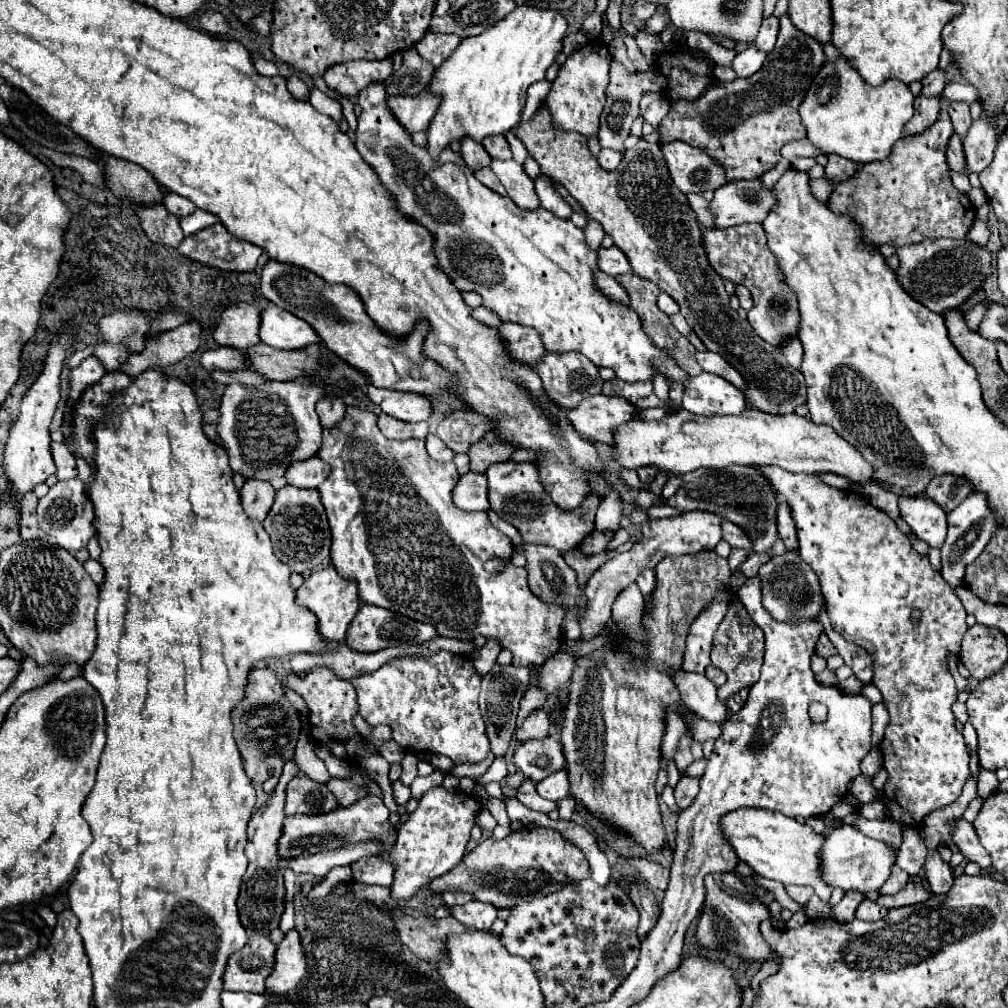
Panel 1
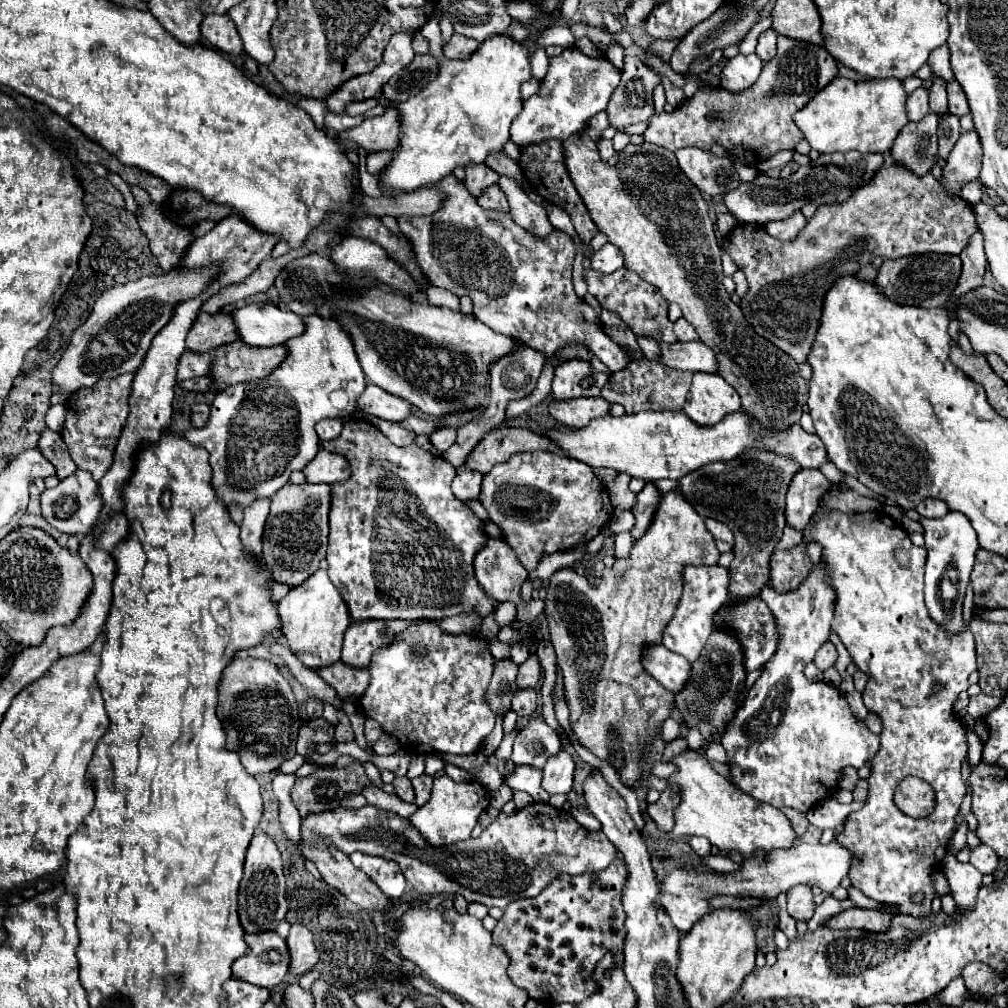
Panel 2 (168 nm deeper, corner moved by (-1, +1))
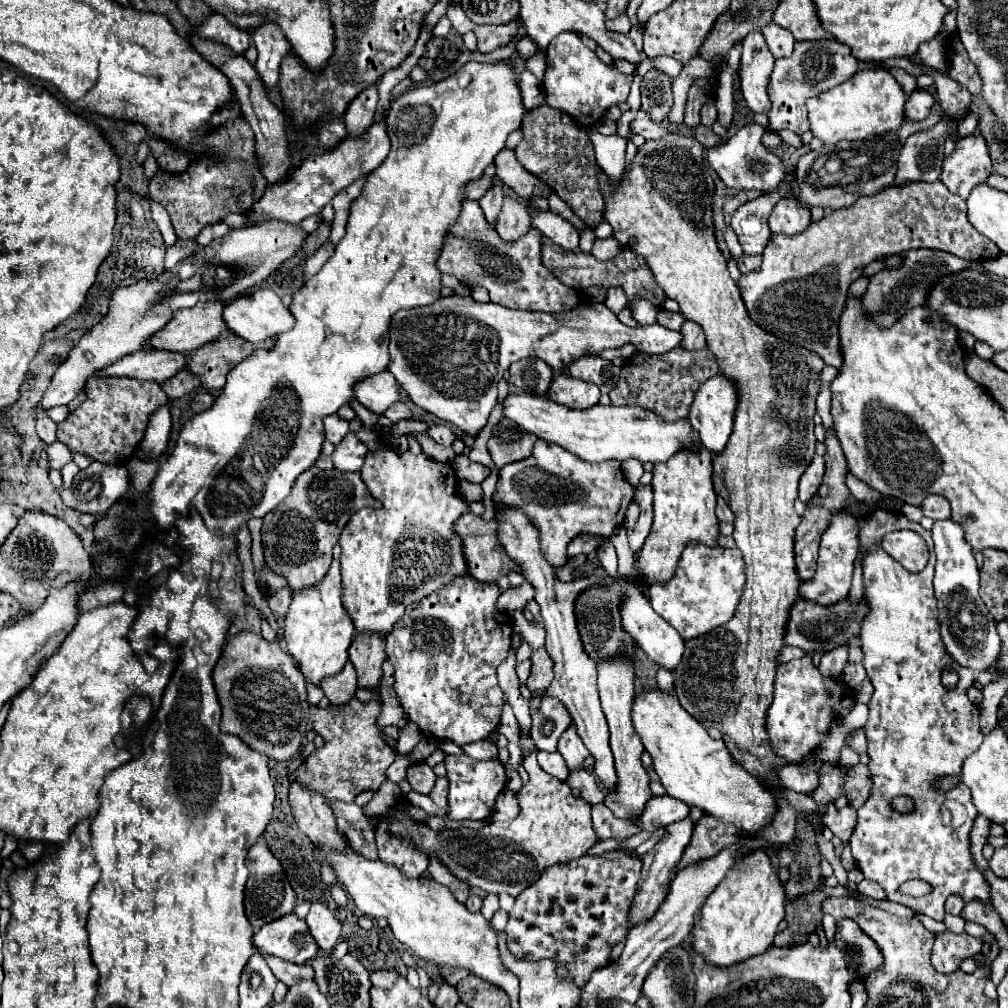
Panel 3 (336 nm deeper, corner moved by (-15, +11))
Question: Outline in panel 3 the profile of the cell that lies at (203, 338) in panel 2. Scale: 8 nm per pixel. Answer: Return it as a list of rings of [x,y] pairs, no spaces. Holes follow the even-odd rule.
[[[204,300],[192,308],[176,310],[164,330],[148,338],[148,346],[156,350],[184,354],[188,350],[204,346],[206,342],[216,340],[218,334],[226,330],[222,308],[224,304],[220,300]]]

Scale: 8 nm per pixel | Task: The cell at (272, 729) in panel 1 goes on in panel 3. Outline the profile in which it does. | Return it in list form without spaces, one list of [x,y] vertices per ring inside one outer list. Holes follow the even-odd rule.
[[[246,630],[230,634],[228,648],[220,654],[212,680],[222,706],[220,730],[238,736],[252,750],[276,762],[286,762],[298,754],[312,720],[312,710],[306,702],[302,672],[278,642],[268,642],[260,634]]]

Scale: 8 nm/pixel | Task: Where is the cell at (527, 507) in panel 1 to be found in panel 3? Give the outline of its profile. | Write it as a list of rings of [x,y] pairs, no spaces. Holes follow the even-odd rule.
[[[538,440],[528,458],[512,462],[500,470],[494,502],[500,498],[502,504],[520,506],[540,530],[544,558],[554,568],[560,568],[568,560],[566,548],[572,538],[580,534],[600,538],[612,536],[614,528],[624,522],[626,500],[630,504],[632,496],[634,486],[624,478],[620,462],[608,460],[602,464],[590,464],[552,442]]]

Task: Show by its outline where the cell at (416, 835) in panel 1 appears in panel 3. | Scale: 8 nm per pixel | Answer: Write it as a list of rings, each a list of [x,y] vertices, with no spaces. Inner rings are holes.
[[[468,754],[446,756],[444,766],[448,770],[450,794],[448,794],[448,818],[450,820],[482,820],[494,812],[496,796],[506,782],[506,770],[498,760],[474,760]]]

